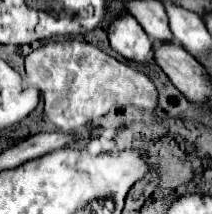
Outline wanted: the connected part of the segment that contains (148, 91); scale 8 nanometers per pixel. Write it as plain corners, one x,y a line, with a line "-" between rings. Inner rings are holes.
53,40
25,58
25,72
31,86
37,86
45,100
47,118
65,134
77,134
115,106
133,104
157,114
157,90
139,70
101,52
85,40

